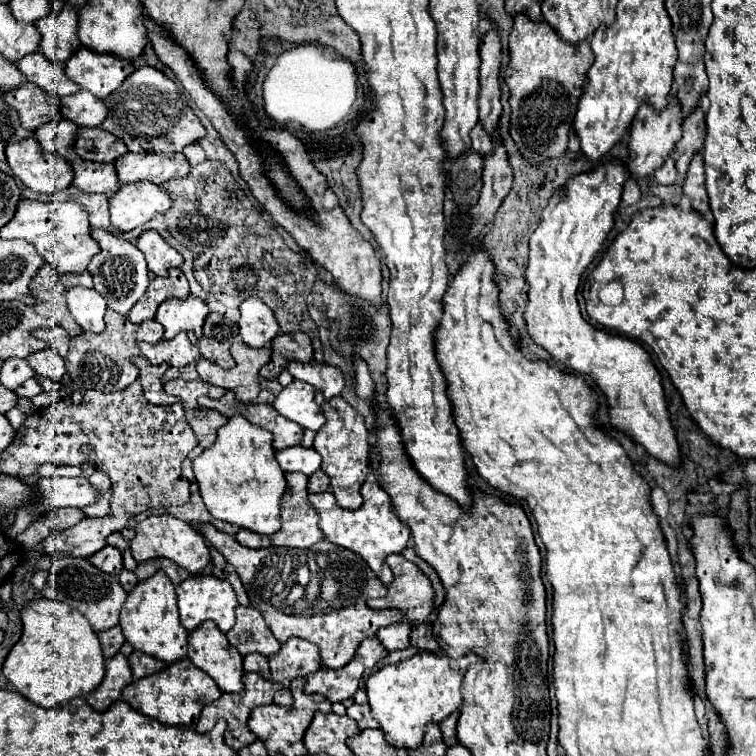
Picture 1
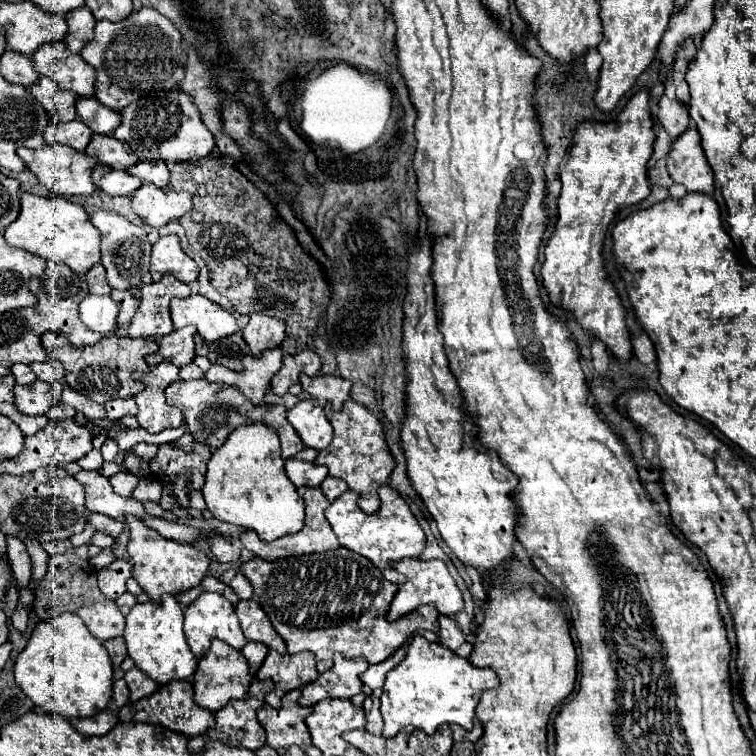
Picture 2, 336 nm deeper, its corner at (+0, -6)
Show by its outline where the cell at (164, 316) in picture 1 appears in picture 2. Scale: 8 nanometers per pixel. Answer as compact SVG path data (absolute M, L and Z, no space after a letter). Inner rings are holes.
M191 294L185 300L173 298L171 320L175 328L195 326L207 344L231 336L239 330L235 318L225 308L207 300L201 294Z

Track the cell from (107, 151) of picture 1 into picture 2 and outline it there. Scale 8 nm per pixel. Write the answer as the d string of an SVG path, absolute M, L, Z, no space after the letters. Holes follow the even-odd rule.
M93 134L89 146L85 148L85 154L115 170L127 170L137 162L137 156L129 150L129 144L123 144L117 138L105 134Z

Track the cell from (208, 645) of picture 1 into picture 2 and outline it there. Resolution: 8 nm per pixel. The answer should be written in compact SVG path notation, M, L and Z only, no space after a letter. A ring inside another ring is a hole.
M211 640L211 648L209 652L199 658L195 676L193 676L193 688L195 688L195 702L211 712L223 708L229 700L239 700L245 698L247 690L249 690L249 682L251 682L251 674L249 674L249 666L245 662L245 656L231 648L229 644L221 642L221 640Z

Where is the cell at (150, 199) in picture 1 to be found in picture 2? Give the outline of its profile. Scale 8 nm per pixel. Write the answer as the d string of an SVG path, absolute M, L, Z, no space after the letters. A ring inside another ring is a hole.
M143 184L133 194L131 208L145 224L159 228L187 214L191 210L191 196L187 192L175 192L169 188L157 188L153 184Z

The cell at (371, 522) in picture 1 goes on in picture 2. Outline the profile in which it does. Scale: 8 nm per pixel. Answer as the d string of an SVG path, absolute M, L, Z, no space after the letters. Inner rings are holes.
M383 484L379 490L379 500L379 510L375 514L365 514L357 508L357 494L347 490L325 510L325 518L329 520L341 546L369 558L383 572L389 568L391 562L403 558L419 558L425 548L425 534L413 512L409 510L407 502L393 488Z

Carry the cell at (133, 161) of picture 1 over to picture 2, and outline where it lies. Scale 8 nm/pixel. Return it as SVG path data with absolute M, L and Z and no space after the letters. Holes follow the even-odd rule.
M145 160L145 162L137 162L135 166L131 166L127 170L129 174L151 182L159 188L167 188L169 186L169 166L163 160Z

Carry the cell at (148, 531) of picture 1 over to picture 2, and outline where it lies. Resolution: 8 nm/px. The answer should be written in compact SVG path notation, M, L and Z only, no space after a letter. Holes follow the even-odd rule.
M127 518L127 526L131 530L131 538L127 544L127 552L133 564L133 578L139 582L139 586L151 596L151 600L161 598L161 594L179 594L193 586L197 586L209 568L209 558L201 550L197 550L191 544L181 544L175 540L167 540L159 536L155 530L147 528L139 518Z

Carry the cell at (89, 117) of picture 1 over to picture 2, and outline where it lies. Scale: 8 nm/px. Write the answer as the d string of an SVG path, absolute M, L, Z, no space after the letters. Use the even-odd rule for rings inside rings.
M79 98L77 114L97 134L111 134L121 124L121 114L103 106L97 98Z

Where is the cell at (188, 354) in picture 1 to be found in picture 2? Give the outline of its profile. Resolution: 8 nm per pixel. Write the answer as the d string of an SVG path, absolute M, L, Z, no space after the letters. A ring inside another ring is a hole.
M187 326L181 330L173 330L171 334L163 336L159 342L159 354L165 360L171 360L175 366L185 366L195 356L195 342L193 342L195 326Z

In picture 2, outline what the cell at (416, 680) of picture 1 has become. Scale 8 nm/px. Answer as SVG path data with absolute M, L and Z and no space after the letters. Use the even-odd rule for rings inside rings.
M415 636L407 648L407 656L385 678L381 694L381 736L393 738L407 724L413 724L429 736L441 724L459 724L461 728L471 730L481 694L489 688L497 688L497 682L499 678L493 668L471 666L451 650L431 644L423 636Z

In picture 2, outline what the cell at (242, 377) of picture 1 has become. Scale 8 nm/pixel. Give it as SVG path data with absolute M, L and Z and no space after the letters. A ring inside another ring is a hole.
M281 348L265 350L259 358L247 354L243 358L243 372L233 372L225 366L213 364L205 372L205 380L239 388L247 400L251 400L255 406L261 406L273 374L281 368L281 360L283 360Z

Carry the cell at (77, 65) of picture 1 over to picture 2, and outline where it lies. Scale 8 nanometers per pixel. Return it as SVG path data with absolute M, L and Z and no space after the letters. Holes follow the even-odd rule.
M153 8L133 12L125 22L97 22L95 38L83 46L81 58L95 68L95 98L121 110L135 98L179 86L185 76L185 44L175 24Z

